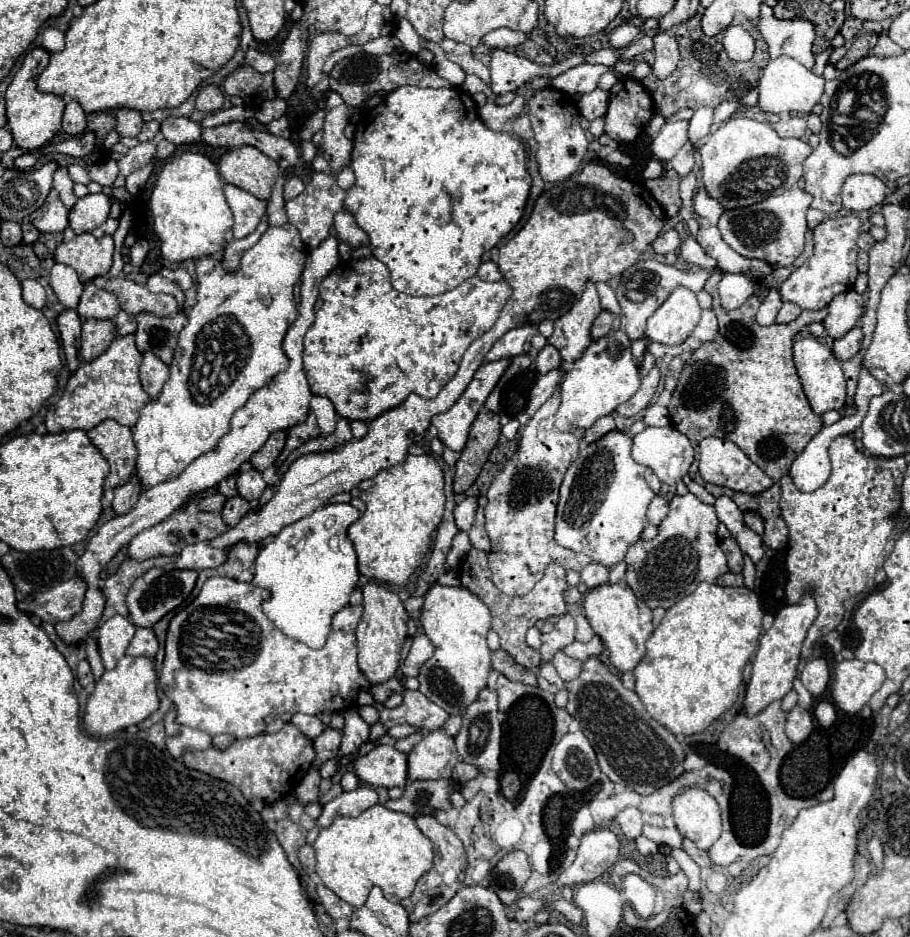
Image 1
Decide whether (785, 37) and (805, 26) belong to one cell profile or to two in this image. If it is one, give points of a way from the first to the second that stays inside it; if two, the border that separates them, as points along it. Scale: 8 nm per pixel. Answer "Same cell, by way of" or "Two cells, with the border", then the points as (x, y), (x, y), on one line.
Same cell, by way of (784, 35), (794, 29)

